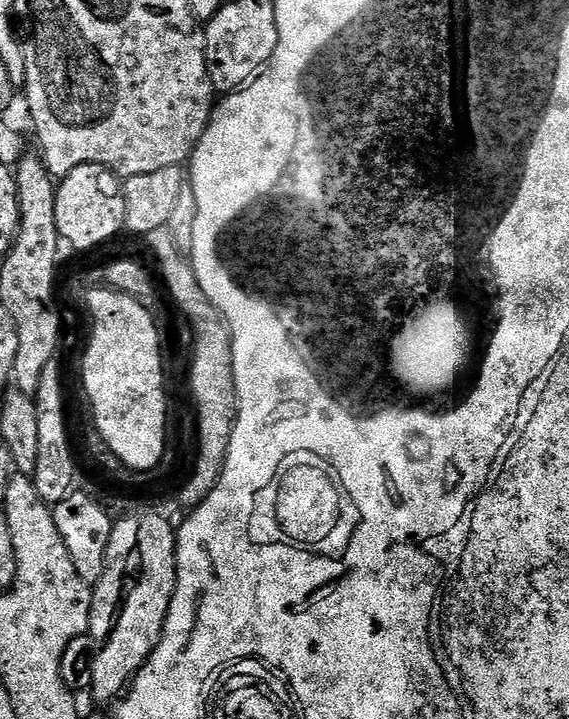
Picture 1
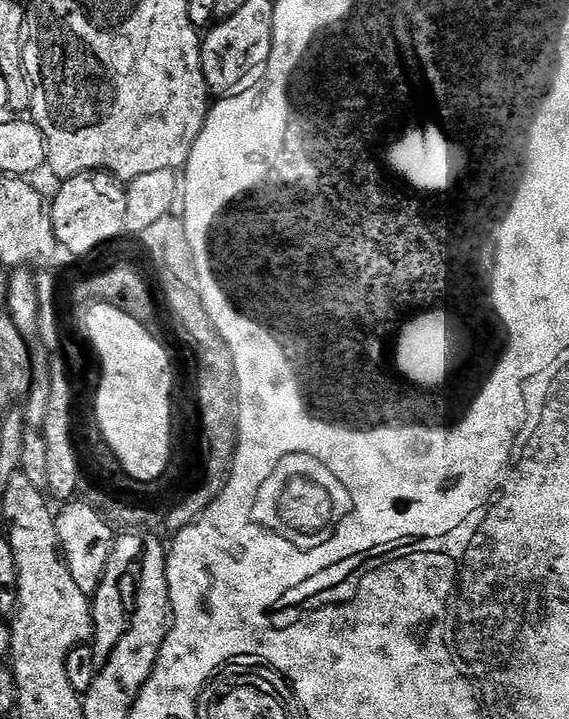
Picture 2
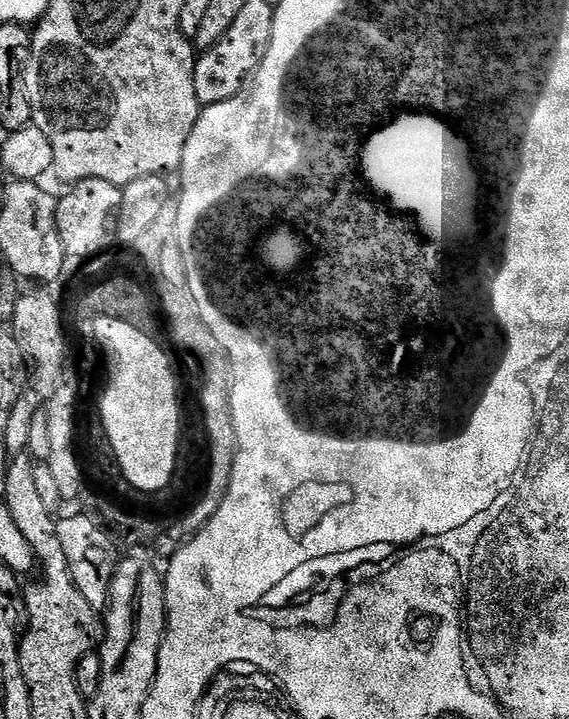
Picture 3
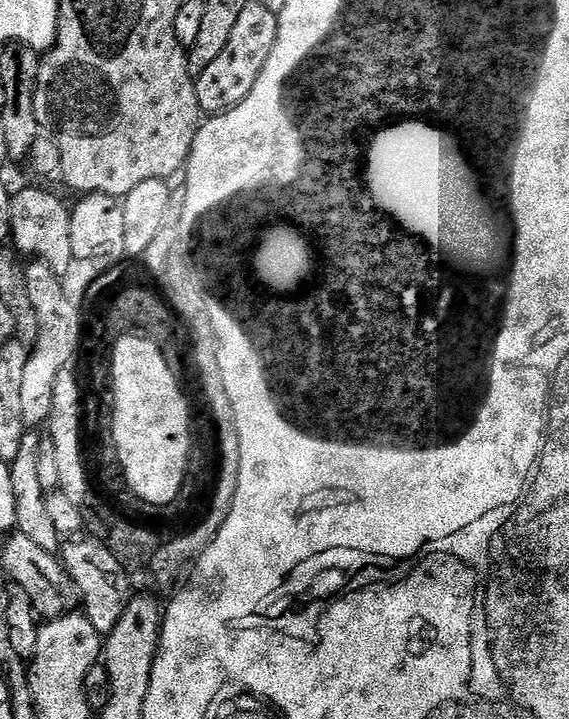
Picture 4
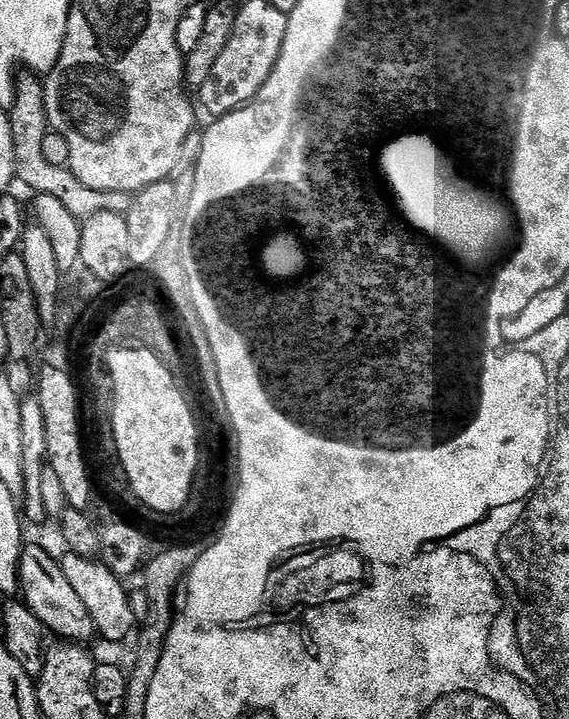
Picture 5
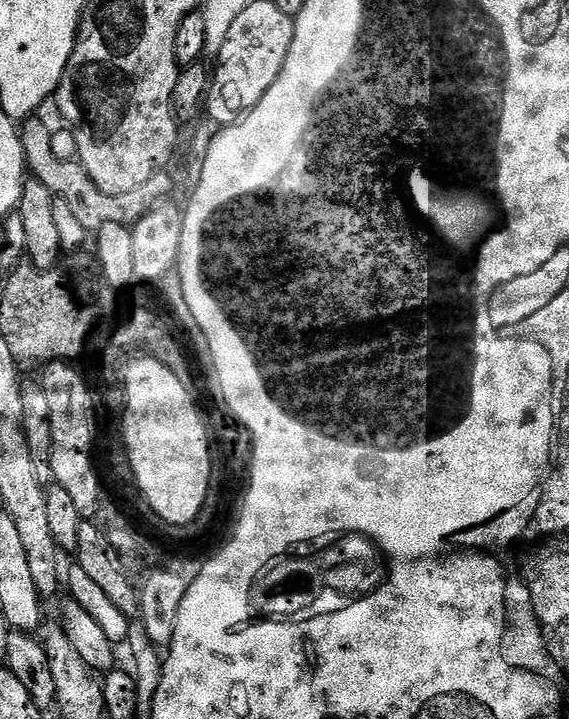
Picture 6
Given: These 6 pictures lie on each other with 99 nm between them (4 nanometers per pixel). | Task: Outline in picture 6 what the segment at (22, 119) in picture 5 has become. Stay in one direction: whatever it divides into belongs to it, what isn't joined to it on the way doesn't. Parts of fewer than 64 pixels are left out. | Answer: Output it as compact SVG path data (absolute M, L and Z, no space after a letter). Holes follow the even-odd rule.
M29 118L23 121L20 128L20 141L27 171L36 180L42 182L42 186L46 186L46 190L50 190L57 200L66 202L66 206L70 206L70 210L78 217L78 222L82 222L86 230L98 230L104 224L127 224L129 226L137 224L151 208L155 208L167 197L164 195L172 188L172 180L167 176L167 171L158 170L145 184L138 186L138 190L130 194L115 196L100 192L80 163L65 162L54 155L52 134L53 129L47 128L40 118Z

